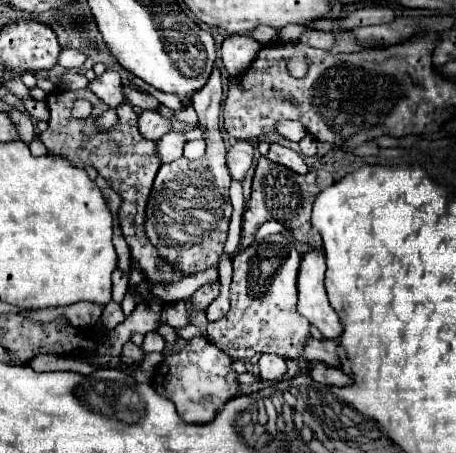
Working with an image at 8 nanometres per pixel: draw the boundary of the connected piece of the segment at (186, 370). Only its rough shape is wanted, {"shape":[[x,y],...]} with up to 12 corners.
{"shape":[[203,337],[163,359],[151,385],[185,423],[239,395],[233,359]]}

